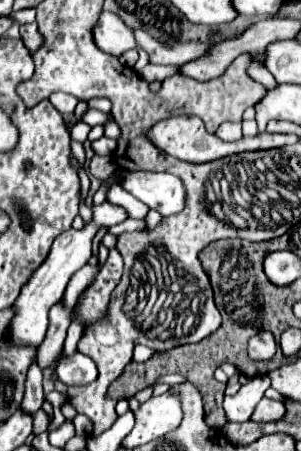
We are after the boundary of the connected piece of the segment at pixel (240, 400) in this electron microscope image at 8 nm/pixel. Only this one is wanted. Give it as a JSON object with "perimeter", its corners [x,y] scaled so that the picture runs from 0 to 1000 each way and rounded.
{"perimeter":[[[857,834],[831,838],[831,847],[811,851],[784,878],[748,878],[741,905],[754,933],[807,938],[831,931],[850,896],[870,887],[890,860],[897,860],[890,834]]]}

